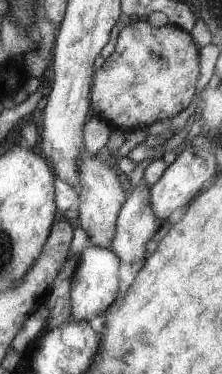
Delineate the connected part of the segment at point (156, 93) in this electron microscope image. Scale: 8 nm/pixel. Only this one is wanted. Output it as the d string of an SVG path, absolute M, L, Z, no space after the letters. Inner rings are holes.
M144 19L132 20L128 26L119 31L114 52L104 60L100 68L97 68L97 70L93 72L92 101L94 114L103 120L110 130L121 129L124 132L138 128L148 128L155 122L166 121L167 119L173 118L176 114L180 114L180 112L186 110L186 108L192 104L192 100L196 98L196 82L198 82L200 76L199 56L200 50L188 31L182 30L182 28L172 25L170 22L160 28L154 28L154 26Z

